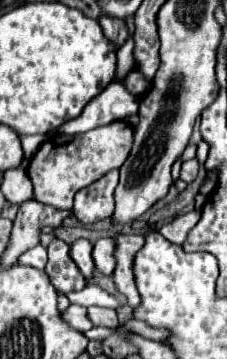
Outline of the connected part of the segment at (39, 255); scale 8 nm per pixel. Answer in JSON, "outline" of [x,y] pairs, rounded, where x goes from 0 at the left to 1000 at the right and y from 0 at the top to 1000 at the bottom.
{"outline":[[[167,682],[132,699],[115,699],[115,710],[97,710],[97,721],[79,733],[115,738],[115,744],[150,744],[150,749],[194,749],[194,738],[203,738],[203,688]]]}

